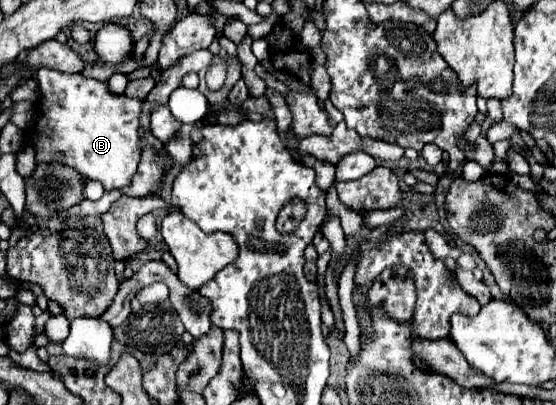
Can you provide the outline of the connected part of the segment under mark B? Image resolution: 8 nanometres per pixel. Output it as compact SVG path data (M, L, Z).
M41 66L35 72L39 86L39 114L29 132L37 156L35 162L59 162L75 168L87 180L99 180L105 190L115 190L131 184L131 176L139 164L139 112L141 102L125 94L111 94L105 82L95 78L67 76Z

